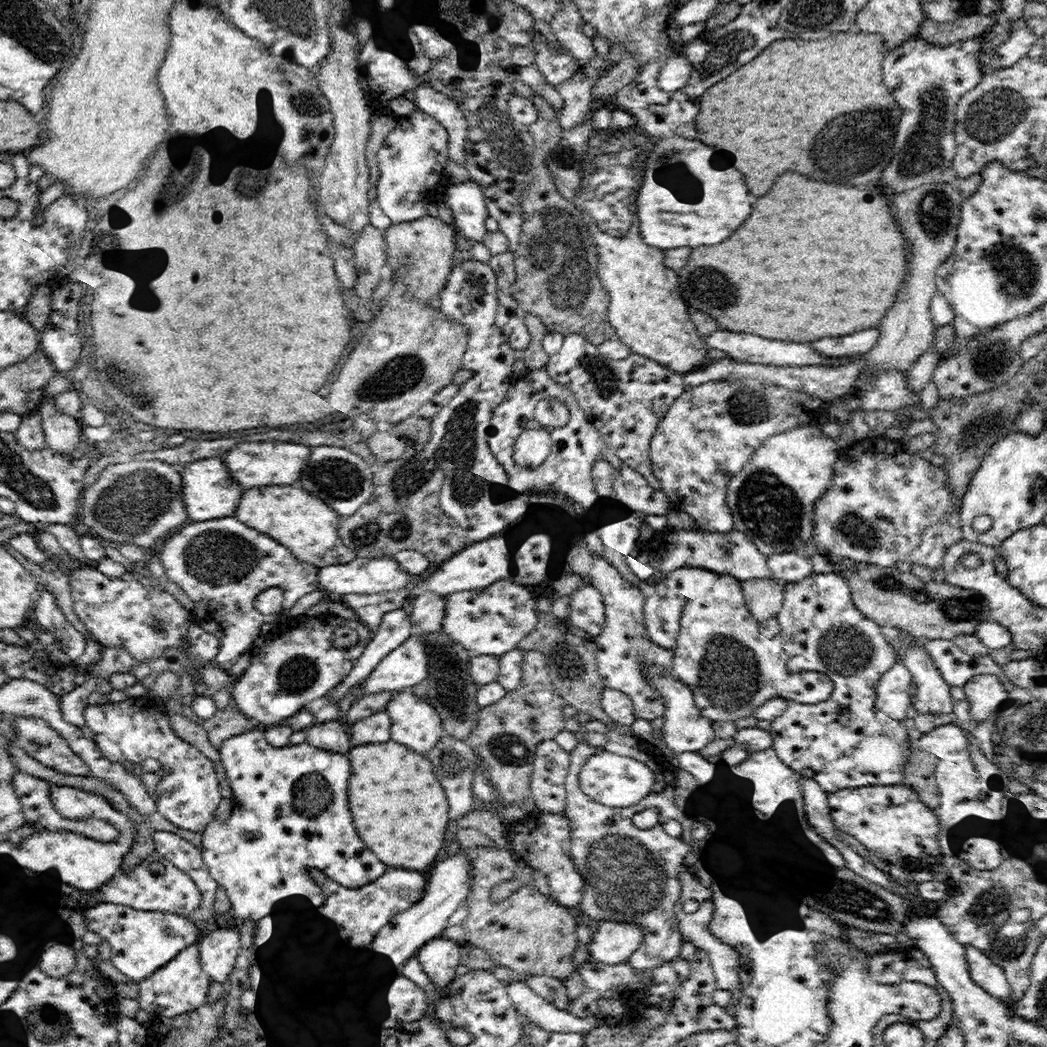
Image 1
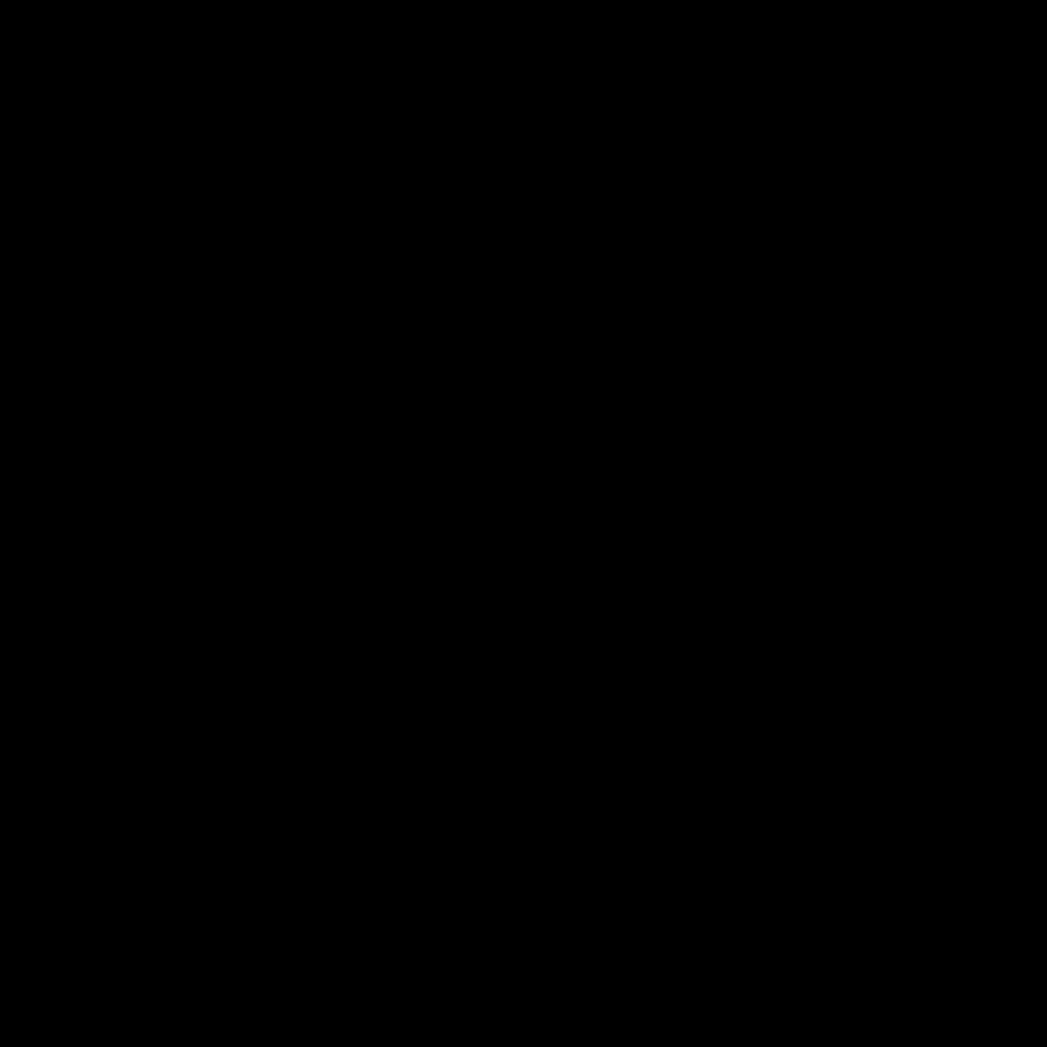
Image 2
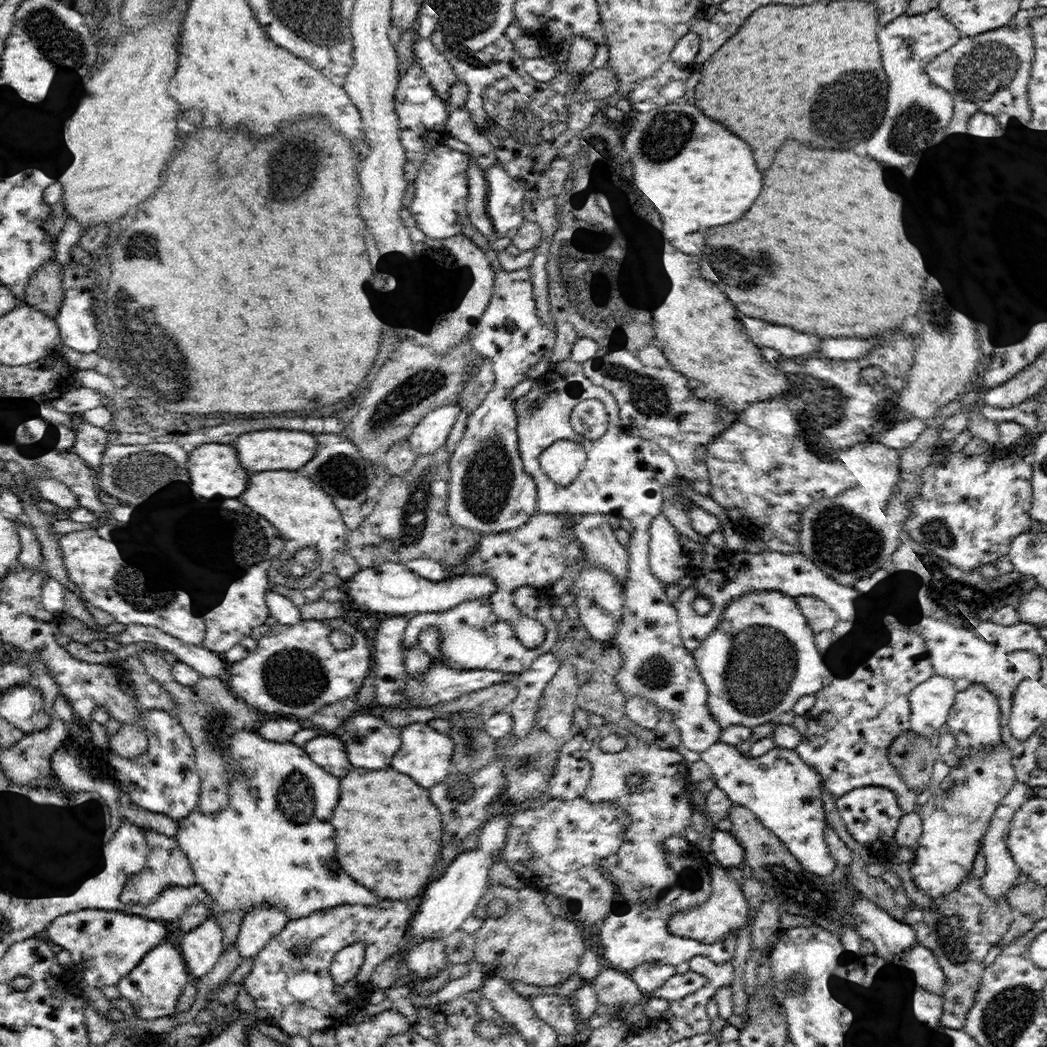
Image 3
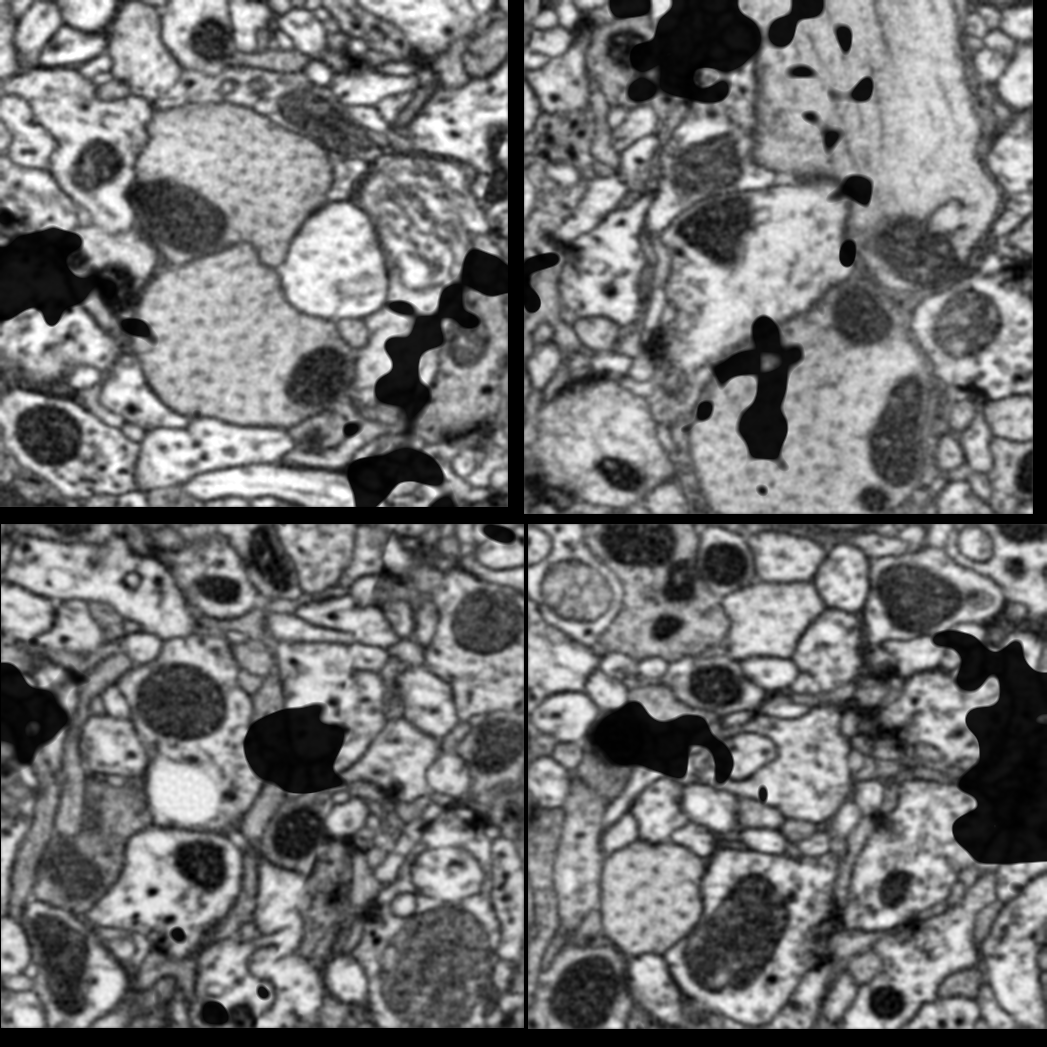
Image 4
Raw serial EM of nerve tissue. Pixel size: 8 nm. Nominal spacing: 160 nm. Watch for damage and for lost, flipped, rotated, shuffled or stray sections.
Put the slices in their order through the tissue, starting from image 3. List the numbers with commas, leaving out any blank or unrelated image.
3, 1, 4

